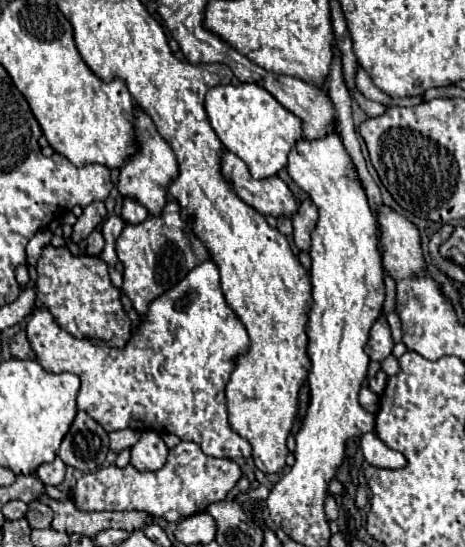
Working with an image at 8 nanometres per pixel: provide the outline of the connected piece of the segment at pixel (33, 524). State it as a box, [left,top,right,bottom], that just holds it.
[25,501,53,529]

